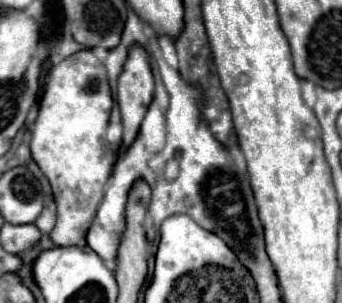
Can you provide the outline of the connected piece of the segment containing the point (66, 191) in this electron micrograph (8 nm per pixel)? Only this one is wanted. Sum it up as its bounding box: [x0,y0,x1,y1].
[30,49,116,245]

